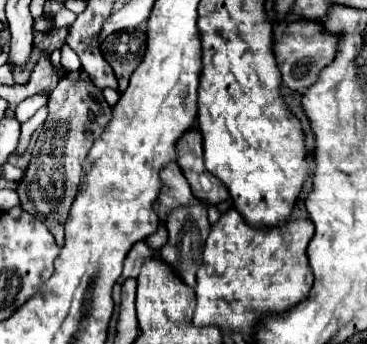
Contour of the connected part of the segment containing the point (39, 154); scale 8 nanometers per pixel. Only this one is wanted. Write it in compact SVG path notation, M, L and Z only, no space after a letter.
M83 70L65 74L49 94L49 116L37 136L25 176L17 182L17 194L25 212L39 218L59 246L63 246L63 224L79 190L81 164L109 120L111 106Z

